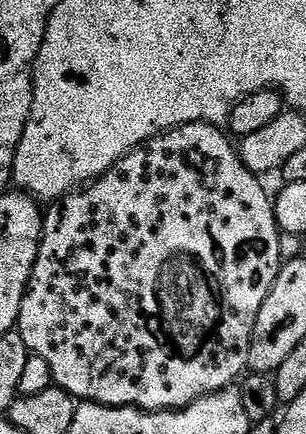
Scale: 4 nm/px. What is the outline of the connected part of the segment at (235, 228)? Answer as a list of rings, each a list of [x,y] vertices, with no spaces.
[[[193,122],[192,124],[177,126],[175,130],[168,130],[165,134],[157,134],[154,138],[148,139],[144,145],[138,146],[130,154],[125,154],[107,174],[101,174],[100,177],[94,179],[85,188],[79,189],[77,192],[71,192],[66,197],[58,199],[45,211],[42,219],[40,248],[36,256],[36,264],[32,268],[30,286],[26,290],[26,295],[20,308],[16,333],[24,340],[24,344],[28,347],[31,354],[40,356],[40,360],[48,360],[48,368],[52,368],[54,385],[71,394],[76,400],[95,402],[101,406],[133,406],[136,410],[148,410],[151,412],[156,410],[180,410],[182,407],[192,404],[212,392],[220,392],[225,386],[235,385],[247,373],[250,365],[248,352],[250,351],[250,341],[252,340],[254,325],[256,324],[256,316],[260,316],[260,308],[264,304],[264,300],[268,300],[268,292],[272,292],[272,284],[276,284],[276,276],[282,270],[284,261],[282,243],[284,238],[279,231],[278,221],[274,215],[274,204],[271,195],[266,195],[266,190],[262,187],[263,179],[259,175],[252,173],[242,163],[241,153],[236,149],[235,143],[233,146],[229,142],[231,139],[225,133],[222,135],[222,133],[223,131],[219,127],[210,126],[207,122]]]

